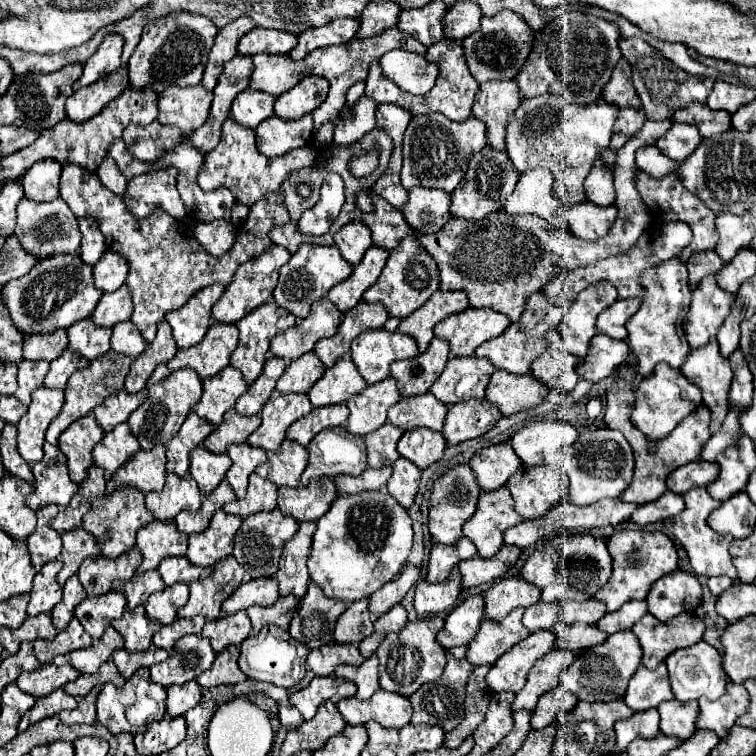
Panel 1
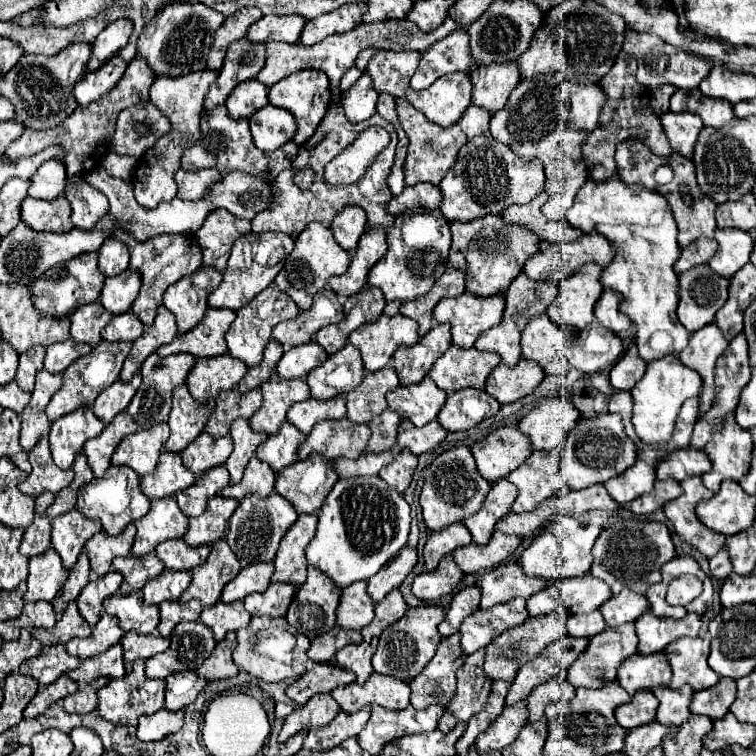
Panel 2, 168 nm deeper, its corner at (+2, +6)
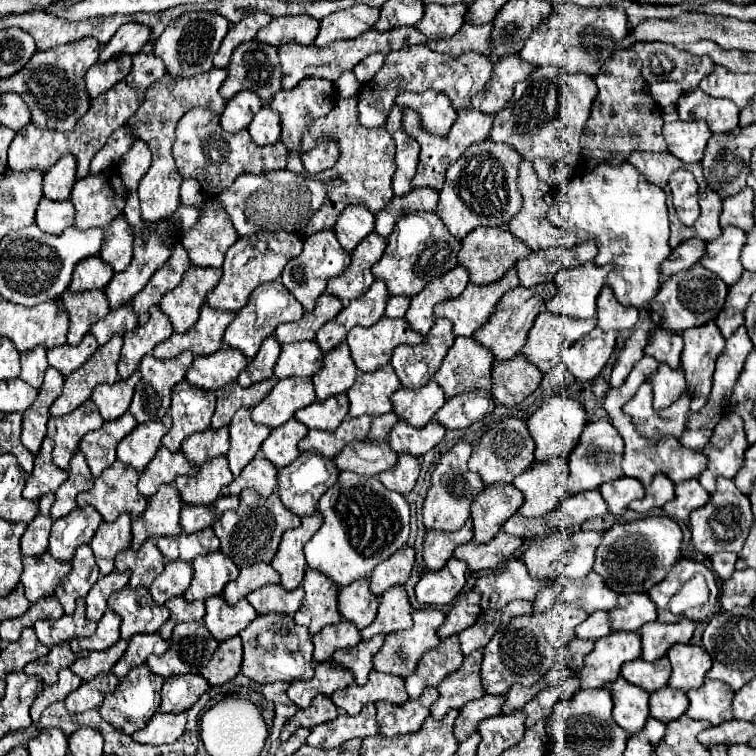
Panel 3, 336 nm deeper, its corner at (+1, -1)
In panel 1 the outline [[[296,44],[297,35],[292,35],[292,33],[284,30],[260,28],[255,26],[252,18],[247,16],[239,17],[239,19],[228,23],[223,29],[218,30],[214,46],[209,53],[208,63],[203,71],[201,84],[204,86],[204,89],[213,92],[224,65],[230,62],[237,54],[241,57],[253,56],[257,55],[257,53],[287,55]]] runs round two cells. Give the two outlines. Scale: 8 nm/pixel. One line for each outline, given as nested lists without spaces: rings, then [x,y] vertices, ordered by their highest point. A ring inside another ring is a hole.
[[[243,16],[228,23],[223,29],[218,30],[214,46],[209,53],[208,63],[203,71],[201,84],[204,89],[213,92],[224,65],[237,55],[238,42],[245,33],[254,29],[254,27],[254,20]]]
[[[255,26],[245,33],[237,45],[238,56],[253,56],[257,53],[287,55],[297,44],[297,35],[284,30],[264,29]]]

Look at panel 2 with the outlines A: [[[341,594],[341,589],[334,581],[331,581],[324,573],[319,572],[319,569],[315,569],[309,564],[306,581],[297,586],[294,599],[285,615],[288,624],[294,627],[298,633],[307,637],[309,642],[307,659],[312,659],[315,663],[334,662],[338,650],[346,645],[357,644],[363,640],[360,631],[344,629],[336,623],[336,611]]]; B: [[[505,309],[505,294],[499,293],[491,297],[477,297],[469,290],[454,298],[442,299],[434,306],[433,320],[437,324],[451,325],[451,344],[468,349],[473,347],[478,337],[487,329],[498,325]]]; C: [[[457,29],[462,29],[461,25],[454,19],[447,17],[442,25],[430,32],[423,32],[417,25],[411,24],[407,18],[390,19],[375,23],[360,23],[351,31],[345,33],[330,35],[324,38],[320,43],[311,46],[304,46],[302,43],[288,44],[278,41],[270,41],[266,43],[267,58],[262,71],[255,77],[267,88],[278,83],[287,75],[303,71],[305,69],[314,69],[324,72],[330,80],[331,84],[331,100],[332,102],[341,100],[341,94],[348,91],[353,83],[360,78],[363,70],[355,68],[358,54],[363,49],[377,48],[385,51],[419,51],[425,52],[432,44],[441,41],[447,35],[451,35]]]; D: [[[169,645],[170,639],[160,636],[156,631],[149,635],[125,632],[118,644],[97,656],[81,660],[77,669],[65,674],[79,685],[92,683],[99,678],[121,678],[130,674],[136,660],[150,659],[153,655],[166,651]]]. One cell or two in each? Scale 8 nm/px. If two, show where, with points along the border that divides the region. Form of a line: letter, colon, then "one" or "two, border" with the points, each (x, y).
A: two, border (337, 624), (322, 632), (308, 641)
B: one
C: two, border (354, 68), (349, 68), (339, 78), (338, 90), (340, 94)
D: two, border (120, 642), (124, 670), (127, 673)

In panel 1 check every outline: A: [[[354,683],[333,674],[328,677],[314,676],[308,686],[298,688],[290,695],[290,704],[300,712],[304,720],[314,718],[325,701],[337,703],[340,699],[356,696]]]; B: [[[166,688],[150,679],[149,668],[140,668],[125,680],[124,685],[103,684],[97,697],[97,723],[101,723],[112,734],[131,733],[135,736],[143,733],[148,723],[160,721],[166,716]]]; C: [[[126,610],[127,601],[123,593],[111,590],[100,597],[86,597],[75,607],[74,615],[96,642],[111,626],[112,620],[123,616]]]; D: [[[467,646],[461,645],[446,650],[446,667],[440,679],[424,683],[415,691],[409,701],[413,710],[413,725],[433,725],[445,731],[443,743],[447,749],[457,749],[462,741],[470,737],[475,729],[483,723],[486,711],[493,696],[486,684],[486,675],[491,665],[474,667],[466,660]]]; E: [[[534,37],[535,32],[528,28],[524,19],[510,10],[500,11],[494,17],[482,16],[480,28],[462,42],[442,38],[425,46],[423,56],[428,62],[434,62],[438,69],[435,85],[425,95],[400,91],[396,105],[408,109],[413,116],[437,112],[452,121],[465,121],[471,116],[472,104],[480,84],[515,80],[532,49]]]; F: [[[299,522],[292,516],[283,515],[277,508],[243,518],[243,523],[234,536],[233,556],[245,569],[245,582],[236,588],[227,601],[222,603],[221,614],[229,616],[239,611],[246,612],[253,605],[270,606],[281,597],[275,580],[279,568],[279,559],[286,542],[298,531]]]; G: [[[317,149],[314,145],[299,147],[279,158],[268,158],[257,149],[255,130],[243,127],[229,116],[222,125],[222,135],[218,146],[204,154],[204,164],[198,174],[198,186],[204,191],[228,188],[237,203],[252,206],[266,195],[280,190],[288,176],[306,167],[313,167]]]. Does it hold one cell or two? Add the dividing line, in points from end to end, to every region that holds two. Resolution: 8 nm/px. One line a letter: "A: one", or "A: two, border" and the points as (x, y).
A: one
B: one
C: one
D: two, border (474, 667), (465, 685), (463, 718), (445, 733)
E: two, border (461, 42), (460, 46), (467, 69), (479, 84)
F: two, border (274, 578), (260, 577), (246, 579)
G: one

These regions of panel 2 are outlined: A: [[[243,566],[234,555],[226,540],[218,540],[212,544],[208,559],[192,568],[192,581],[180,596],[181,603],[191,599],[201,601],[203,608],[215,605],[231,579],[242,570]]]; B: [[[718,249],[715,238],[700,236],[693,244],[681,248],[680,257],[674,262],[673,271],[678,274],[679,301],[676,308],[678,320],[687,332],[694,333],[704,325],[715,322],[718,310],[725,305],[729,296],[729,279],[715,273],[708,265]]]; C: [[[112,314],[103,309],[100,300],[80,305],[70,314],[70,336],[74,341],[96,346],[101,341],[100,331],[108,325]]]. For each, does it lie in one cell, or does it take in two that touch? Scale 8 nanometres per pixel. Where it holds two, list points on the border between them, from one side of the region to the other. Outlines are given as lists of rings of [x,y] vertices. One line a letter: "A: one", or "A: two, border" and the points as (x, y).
A: one
B: two, border (707, 264), (697, 264), (678, 274)
C: one

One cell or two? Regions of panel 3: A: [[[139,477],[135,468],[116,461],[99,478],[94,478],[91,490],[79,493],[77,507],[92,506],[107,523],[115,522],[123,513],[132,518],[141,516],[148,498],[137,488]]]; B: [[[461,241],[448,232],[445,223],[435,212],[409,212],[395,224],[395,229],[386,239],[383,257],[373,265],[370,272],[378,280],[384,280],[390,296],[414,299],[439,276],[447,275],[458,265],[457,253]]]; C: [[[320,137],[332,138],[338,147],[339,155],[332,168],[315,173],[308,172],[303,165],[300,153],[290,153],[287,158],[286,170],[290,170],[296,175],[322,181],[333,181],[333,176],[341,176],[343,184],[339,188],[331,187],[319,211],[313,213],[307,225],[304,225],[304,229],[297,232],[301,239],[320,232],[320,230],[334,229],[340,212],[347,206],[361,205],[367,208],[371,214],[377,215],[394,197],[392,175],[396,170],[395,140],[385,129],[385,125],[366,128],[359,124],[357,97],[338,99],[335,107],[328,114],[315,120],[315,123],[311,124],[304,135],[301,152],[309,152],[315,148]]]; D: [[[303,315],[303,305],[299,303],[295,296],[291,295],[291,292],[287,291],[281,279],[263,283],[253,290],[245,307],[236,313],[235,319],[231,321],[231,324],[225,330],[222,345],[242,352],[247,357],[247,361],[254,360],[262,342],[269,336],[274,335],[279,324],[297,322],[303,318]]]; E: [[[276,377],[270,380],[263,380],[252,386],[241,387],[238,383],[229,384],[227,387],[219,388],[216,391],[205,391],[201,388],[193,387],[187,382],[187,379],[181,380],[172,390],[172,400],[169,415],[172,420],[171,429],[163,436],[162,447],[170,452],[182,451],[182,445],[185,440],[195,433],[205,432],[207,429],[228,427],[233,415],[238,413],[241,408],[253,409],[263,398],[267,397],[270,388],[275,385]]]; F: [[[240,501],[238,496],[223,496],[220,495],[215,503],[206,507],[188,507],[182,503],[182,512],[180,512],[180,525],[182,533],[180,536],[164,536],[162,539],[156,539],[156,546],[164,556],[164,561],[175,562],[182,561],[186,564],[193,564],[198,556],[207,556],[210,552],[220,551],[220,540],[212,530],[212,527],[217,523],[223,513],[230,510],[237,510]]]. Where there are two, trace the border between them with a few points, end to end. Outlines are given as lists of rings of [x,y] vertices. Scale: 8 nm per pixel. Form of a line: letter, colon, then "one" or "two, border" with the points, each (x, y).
A: one
B: one
C: one
D: one
E: two, border (214, 391), (215, 406), (210, 417), (210, 426)
F: two, border (211, 529), (205, 528), (192, 533), (182, 533)

